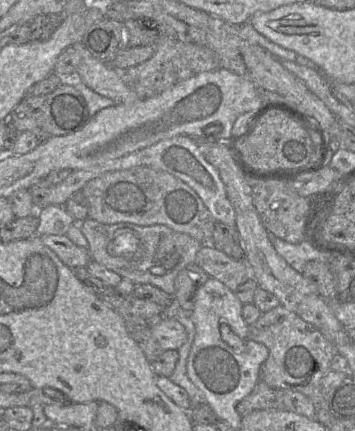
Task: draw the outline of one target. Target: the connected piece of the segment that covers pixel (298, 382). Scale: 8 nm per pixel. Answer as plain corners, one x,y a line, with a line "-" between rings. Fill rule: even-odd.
281,305
262,313
257,321
249,325
248,337
264,344
269,351
260,367
260,380
272,388
298,391
307,396
330,370
336,353
335,345
318,329

